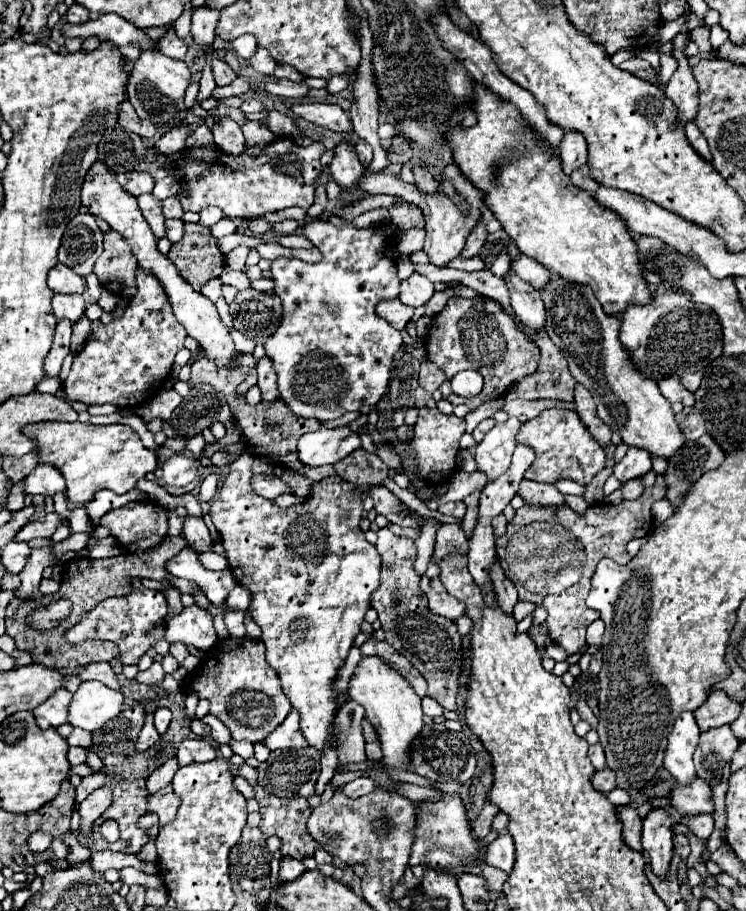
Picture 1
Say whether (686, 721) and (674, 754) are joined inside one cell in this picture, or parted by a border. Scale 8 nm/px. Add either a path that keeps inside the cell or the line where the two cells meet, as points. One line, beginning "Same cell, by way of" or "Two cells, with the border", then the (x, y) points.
Same cell, by way of (681, 739)

